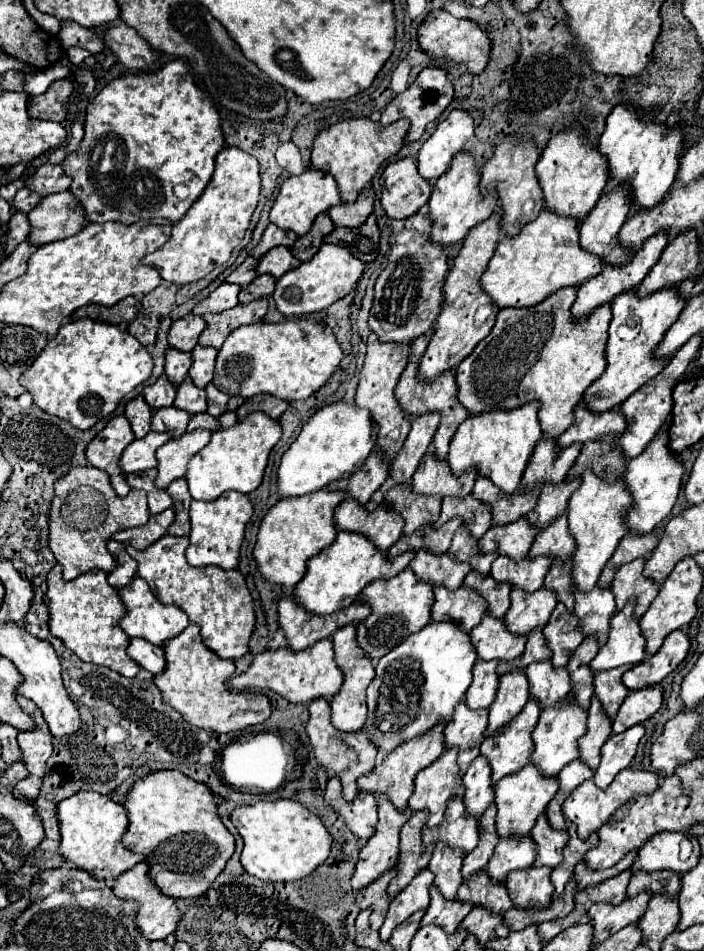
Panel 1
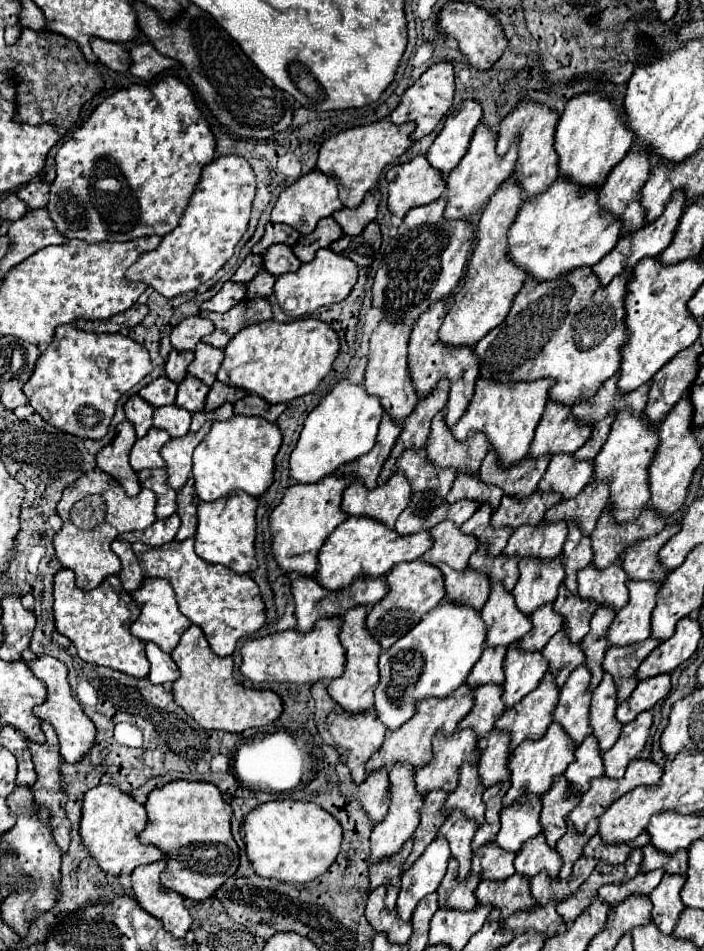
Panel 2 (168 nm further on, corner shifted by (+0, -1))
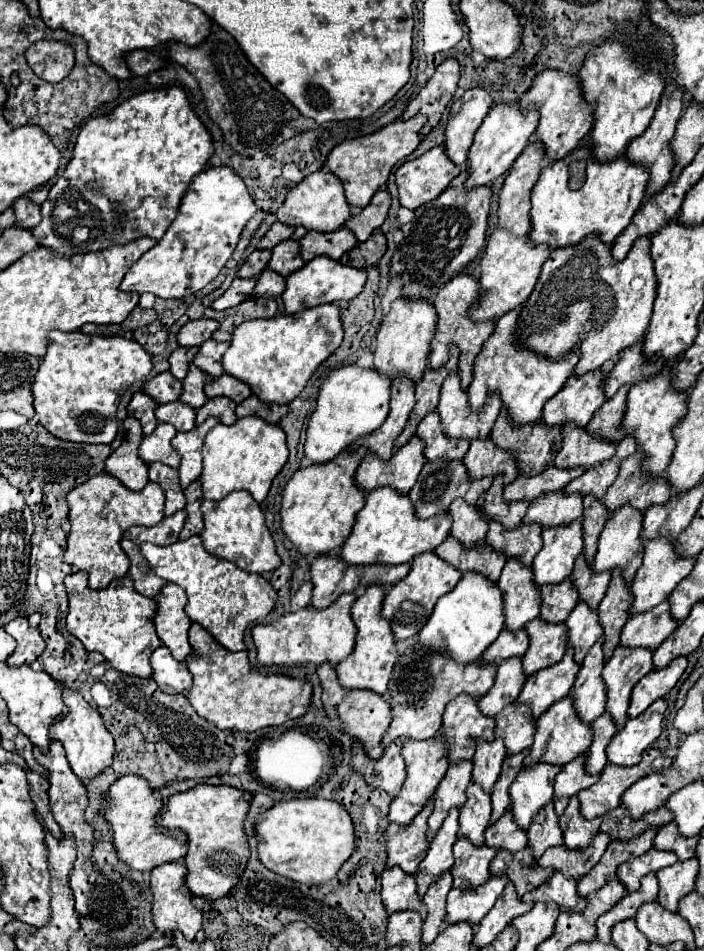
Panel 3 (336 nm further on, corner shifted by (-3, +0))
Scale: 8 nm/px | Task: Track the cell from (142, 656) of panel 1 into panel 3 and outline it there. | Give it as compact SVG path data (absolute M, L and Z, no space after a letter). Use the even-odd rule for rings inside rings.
M160 646L150 656L152 664L152 678L156 680L158 688L166 694L182 694L192 686L192 674L188 672L184 662L178 662L172 658L170 650L166 646Z

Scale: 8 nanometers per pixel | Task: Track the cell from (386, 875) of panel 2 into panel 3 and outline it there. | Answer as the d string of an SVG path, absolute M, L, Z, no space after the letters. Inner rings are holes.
M430 800L426 808L420 810L420 814L416 814L414 822L410 822L408 826L392 824L388 828L388 868L396 864L406 872L416 872L430 848L430 842L426 840L426 820L432 814L432 808L434 802Z

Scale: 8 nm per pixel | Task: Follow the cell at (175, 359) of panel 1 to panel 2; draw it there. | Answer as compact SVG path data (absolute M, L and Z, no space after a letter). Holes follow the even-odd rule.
M171 349L169 357L167 357L167 365L165 365L167 377L175 383L181 383L181 379L185 379L185 375L187 375L187 367L191 361L193 361L193 353Z

